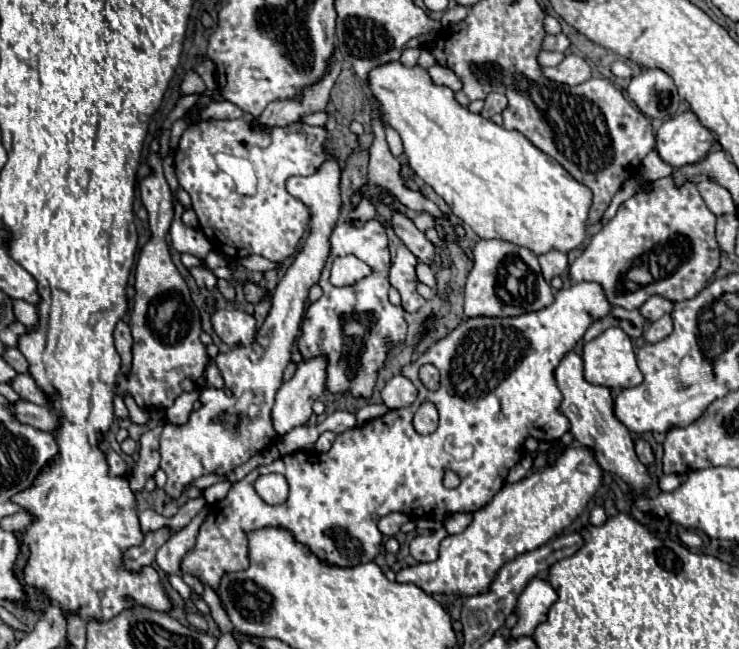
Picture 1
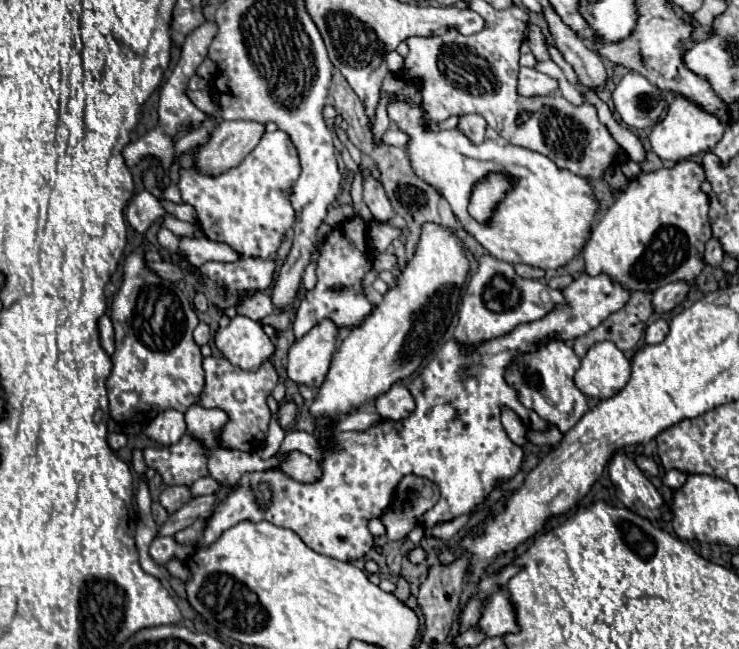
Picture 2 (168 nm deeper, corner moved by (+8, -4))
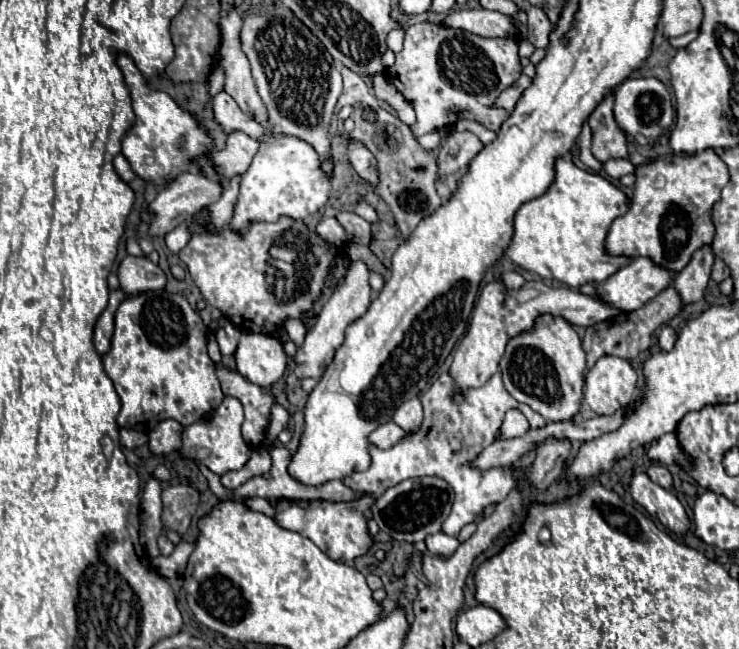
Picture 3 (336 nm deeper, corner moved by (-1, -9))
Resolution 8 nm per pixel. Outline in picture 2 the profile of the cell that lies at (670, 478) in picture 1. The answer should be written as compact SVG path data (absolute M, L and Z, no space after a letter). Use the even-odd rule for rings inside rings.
M670 470L664 476L664 484L670 488L680 488L684 482L686 482L686 476L682 472L676 472L676 470Z

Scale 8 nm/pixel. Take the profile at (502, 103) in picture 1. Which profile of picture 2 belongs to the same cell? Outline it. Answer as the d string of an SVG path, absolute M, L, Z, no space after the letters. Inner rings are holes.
M468 114L462 116L458 120L456 126L460 132L464 132L468 136L468 140L472 140L472 144L480 144L484 140L484 130L486 130L486 120L478 114Z

